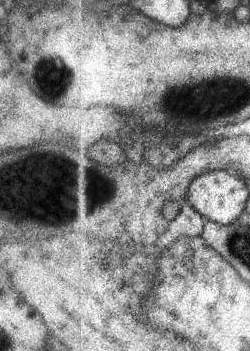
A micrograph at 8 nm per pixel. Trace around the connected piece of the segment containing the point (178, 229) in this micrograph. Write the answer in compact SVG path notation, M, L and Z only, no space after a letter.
M186 202L177 216L169 223L168 231L155 244L163 251L171 247L180 236L202 236L206 222L207 219L202 217L189 202Z

